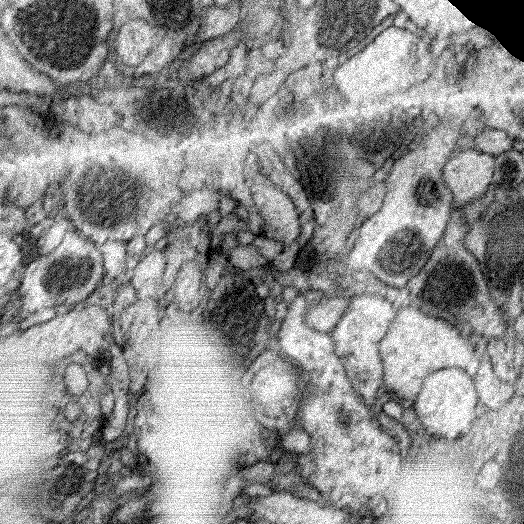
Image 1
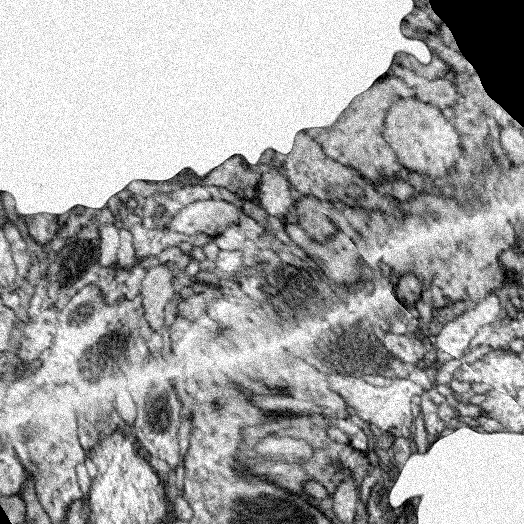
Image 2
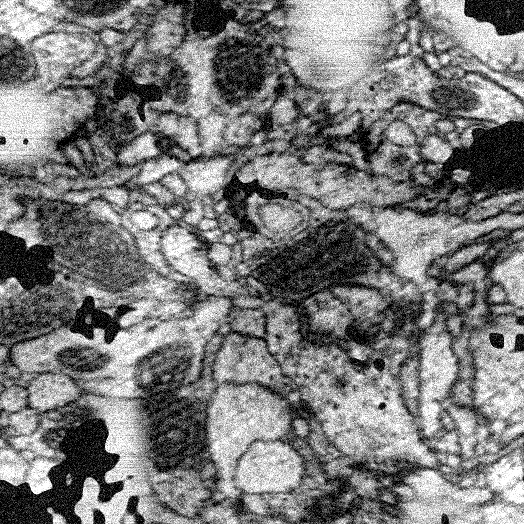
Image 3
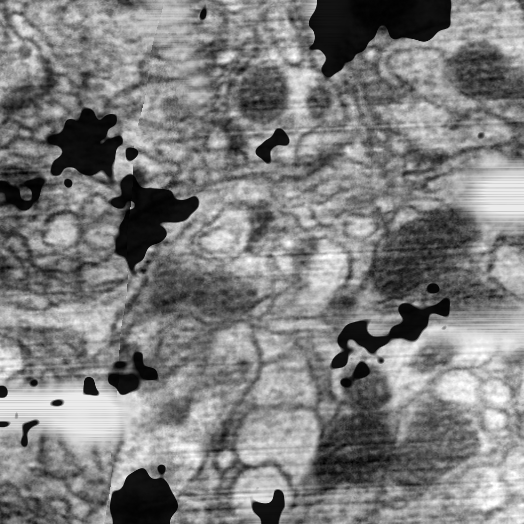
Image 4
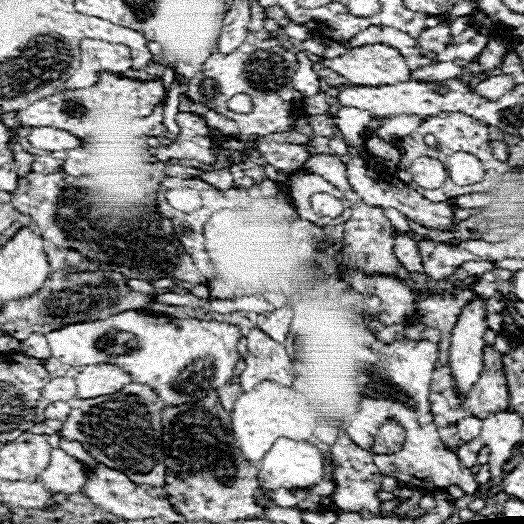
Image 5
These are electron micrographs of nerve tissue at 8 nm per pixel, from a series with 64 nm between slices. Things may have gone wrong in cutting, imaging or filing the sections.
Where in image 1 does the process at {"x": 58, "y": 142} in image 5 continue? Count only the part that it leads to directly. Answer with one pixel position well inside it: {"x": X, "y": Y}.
{"x": 267, "y": 18}

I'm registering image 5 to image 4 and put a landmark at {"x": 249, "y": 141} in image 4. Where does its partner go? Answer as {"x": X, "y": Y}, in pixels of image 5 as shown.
{"x": 285, "y": 113}

